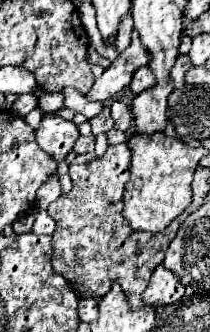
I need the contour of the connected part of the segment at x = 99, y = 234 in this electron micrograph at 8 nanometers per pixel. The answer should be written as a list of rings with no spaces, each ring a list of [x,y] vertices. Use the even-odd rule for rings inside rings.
[[[114,145],[108,147],[104,157],[96,157],[94,153],[76,155],[76,159],[70,163],[70,179],[74,183],[72,191],[66,195],[60,195],[54,203],[48,205],[48,215],[56,221],[56,231],[52,235],[52,267],[58,275],[62,275],[66,281],[74,281],[80,285],[82,291],[92,291],[98,297],[106,295],[110,291],[112,283],[118,283],[126,299],[130,303],[130,309],[142,307],[142,291],[148,285],[148,279],[152,271],[164,261],[164,253],[174,239],[178,227],[182,221],[174,219],[170,227],[166,227],[162,233],[146,233],[146,231],[132,231],[128,221],[122,217],[122,195],[126,189],[130,177],[130,149],[126,145]]]

